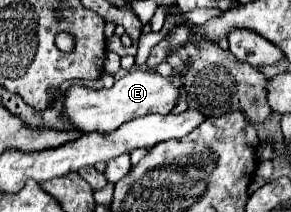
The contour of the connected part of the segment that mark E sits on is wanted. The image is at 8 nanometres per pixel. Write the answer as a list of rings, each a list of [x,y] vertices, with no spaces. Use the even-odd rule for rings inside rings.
[[[131,68],[123,78],[115,80],[115,84],[111,88],[91,90],[83,84],[73,84],[65,92],[61,114],[63,114],[63,118],[67,118],[81,132],[91,132],[91,130],[111,132],[111,130],[119,128],[123,122],[135,120],[135,118],[151,114],[151,112],[169,114],[171,108],[177,102],[181,84],[183,84],[183,80],[171,82],[171,80],[159,76],[157,72]],[[83,124],[87,124],[87,126],[83,126]]]

